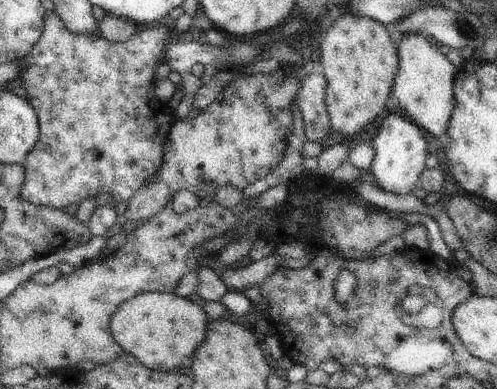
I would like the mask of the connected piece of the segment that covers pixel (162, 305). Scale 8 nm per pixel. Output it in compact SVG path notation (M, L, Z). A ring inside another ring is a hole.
M152 292L137 295L116 308L110 318L109 330L123 353L136 358L149 370L169 372L190 360L205 338L208 320L197 297Z

